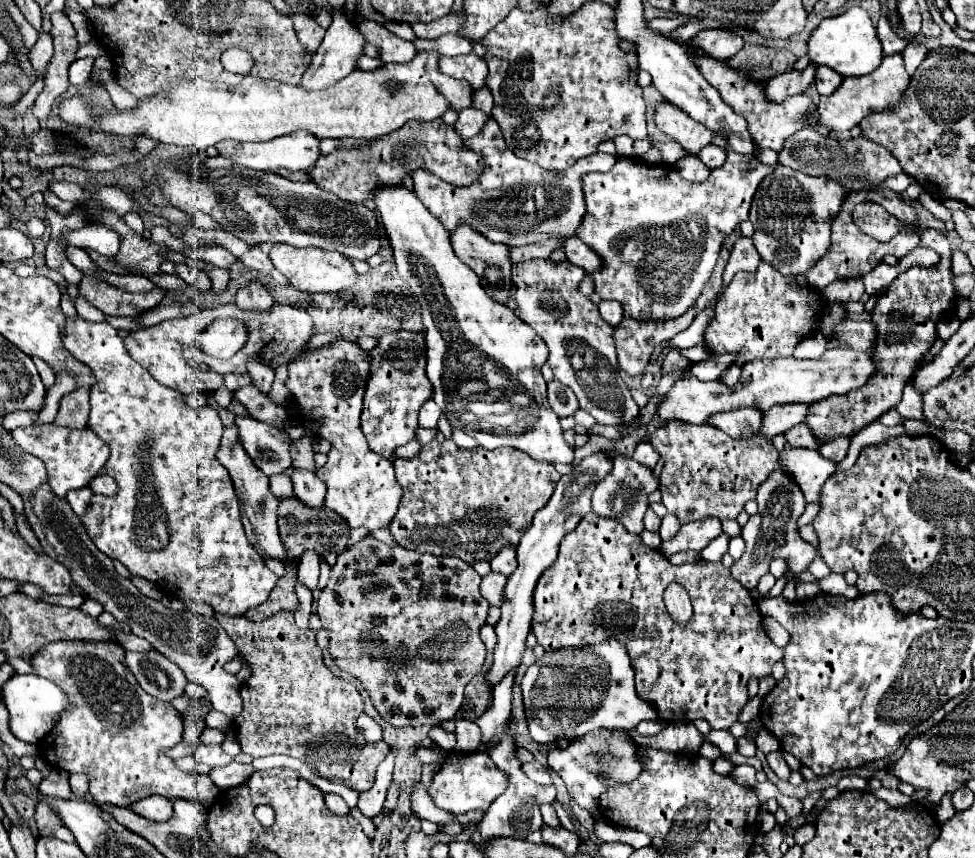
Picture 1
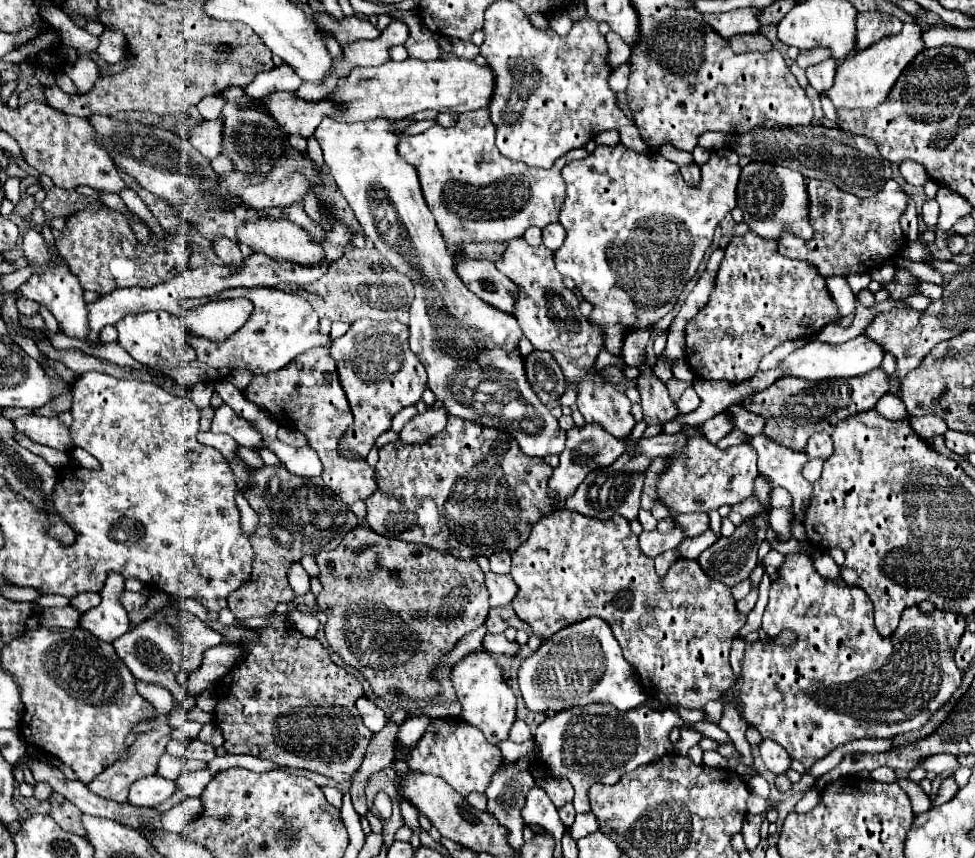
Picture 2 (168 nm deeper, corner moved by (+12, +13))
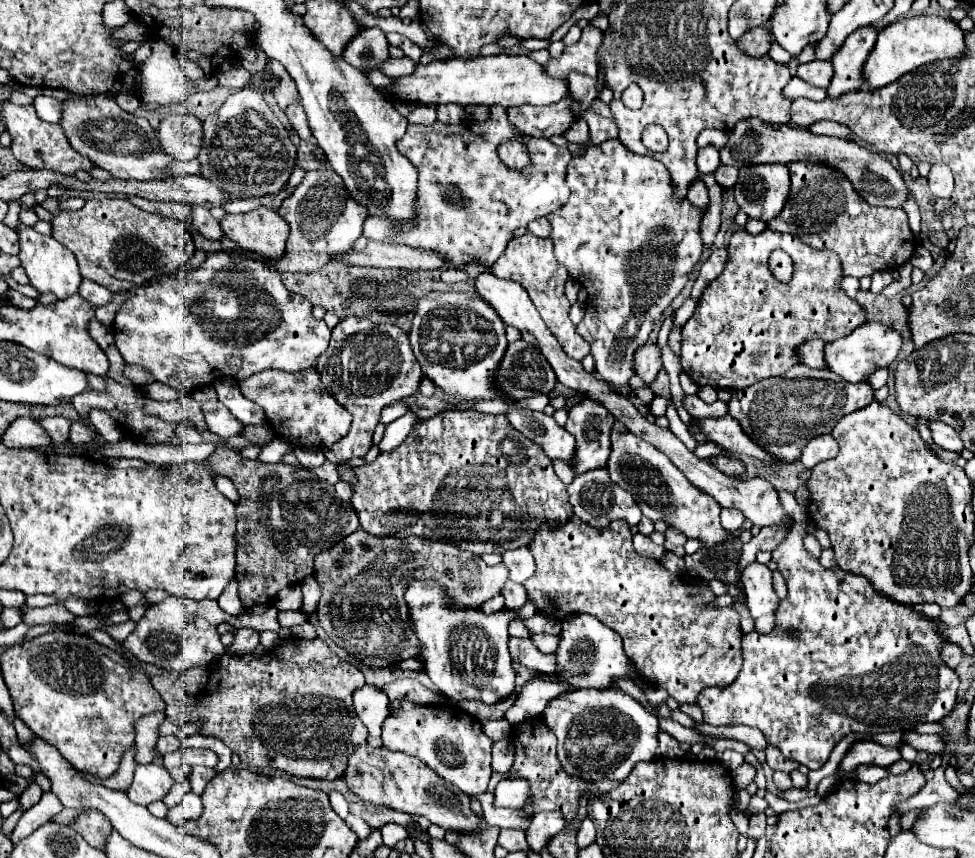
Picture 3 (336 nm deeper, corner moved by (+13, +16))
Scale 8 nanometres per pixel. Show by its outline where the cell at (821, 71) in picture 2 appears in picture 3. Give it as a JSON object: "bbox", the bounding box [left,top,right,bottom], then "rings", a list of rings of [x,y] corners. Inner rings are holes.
{"bbox":[796,60,832,88],"rings":[[[814,60],[808,64],[800,64],[796,76],[812,86],[828,88],[828,84],[832,80],[832,64],[828,60]]]}

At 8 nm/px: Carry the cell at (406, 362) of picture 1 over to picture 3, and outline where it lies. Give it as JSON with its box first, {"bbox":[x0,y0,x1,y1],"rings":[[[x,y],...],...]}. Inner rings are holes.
{"bbox":[314,318,422,462],"rings":[[[364,318],[340,320],[332,330],[328,352],[324,352],[320,360],[316,360],[314,368],[316,372],[320,372],[320,380],[324,388],[328,388],[328,394],[352,414],[348,436],[332,448],[324,450],[330,462],[364,458],[364,454],[372,446],[372,434],[380,420],[382,408],[414,394],[422,380],[422,370],[414,360],[406,332],[396,328],[394,324],[376,326]]]}

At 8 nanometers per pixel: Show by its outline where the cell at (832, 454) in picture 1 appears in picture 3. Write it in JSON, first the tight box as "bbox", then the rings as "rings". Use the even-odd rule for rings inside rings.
{"bbox":[802,434,838,470],"rings":[[[824,434],[824,436],[816,436],[812,438],[806,448],[802,450],[802,464],[812,470],[818,462],[824,462],[828,458],[836,458],[838,454],[838,444],[836,440],[830,436],[830,434]]]}

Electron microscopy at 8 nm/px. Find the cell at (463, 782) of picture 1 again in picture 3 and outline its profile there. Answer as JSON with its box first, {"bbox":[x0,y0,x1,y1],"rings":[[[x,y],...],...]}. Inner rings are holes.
{"bbox":[382,700,492,794],"rings":[[[394,700],[390,702],[390,716],[388,720],[384,720],[382,742],[390,750],[420,758],[438,776],[458,786],[466,794],[482,794],[488,788],[488,780],[492,776],[492,740],[482,732],[480,720],[460,708]]]}

